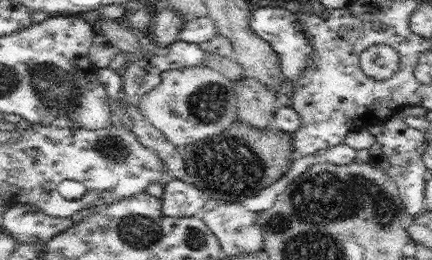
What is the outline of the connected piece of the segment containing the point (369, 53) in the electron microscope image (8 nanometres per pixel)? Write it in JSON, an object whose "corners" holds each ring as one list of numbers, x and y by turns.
{"corners":[[375,44,361,54,361,68,375,80,388,80,399,70,398,50,387,44]]}

